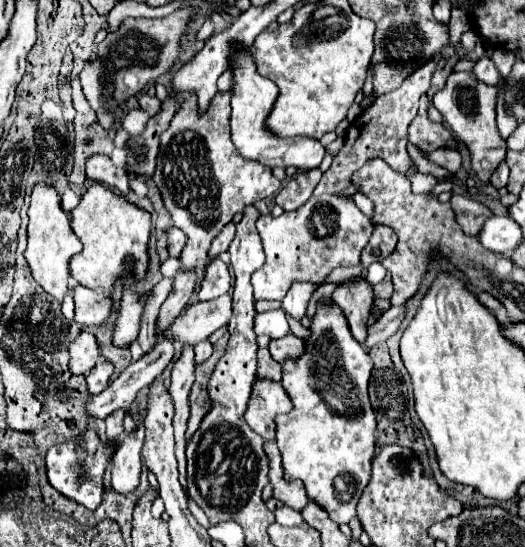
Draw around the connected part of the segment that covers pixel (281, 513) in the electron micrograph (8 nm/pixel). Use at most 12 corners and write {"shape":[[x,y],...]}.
{"shape":[[288,506],[278,508],[276,522],[300,526],[304,518]]}

